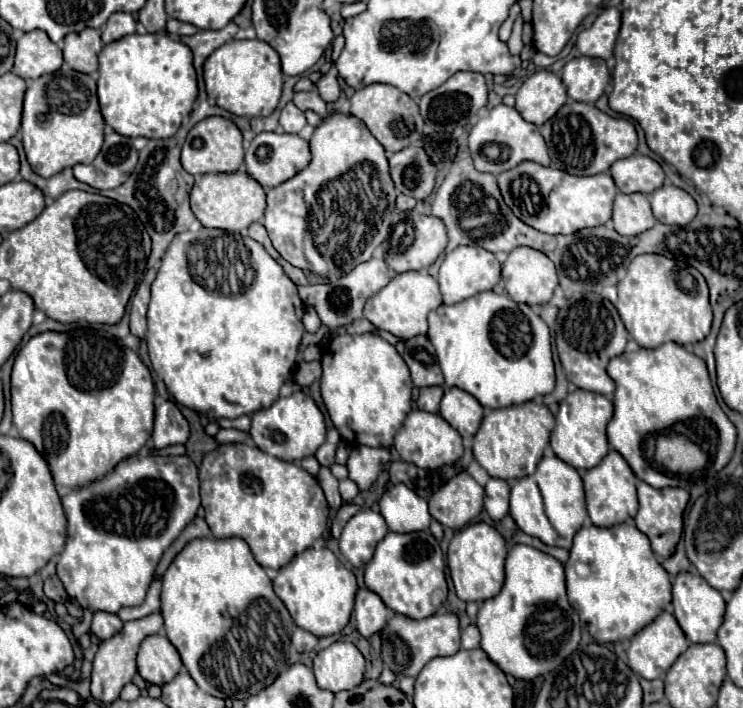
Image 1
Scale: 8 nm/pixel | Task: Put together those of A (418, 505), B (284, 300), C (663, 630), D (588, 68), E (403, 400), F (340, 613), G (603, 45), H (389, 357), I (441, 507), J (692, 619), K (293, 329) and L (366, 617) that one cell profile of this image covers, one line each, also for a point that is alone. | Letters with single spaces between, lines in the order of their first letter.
A
B K
C
D
E H
F
G
I
J
L

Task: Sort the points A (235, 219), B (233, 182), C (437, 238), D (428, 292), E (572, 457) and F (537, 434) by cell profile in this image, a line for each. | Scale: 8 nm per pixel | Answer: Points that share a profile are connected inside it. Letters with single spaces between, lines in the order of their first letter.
A B
C
D
E
F

